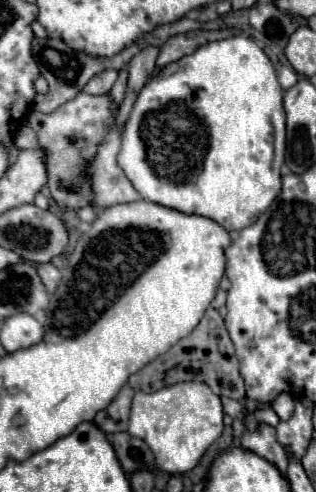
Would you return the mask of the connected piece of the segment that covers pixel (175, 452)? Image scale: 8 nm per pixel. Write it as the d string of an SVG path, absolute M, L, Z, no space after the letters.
M179 382L153 394L137 392L133 396L127 432L147 442L159 470L169 474L189 472L223 432L221 400L205 386L205 382Z

